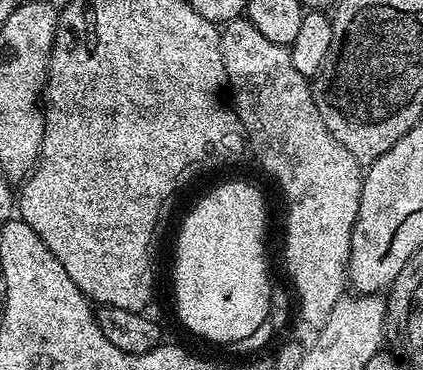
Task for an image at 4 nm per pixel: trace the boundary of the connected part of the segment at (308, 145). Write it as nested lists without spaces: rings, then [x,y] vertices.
[[[245,16],[236,18],[233,22],[224,23],[220,27],[220,32],[227,90],[228,93],[229,90],[233,93],[231,105],[245,129],[248,149],[251,151],[251,154],[253,150],[258,164],[281,185],[281,190],[285,193],[285,266],[289,269],[289,278],[293,281],[294,288],[297,289],[298,300],[301,301],[301,318],[307,325],[313,326],[312,328],[320,328],[323,324],[327,324],[327,320],[331,316],[331,308],[335,308],[335,304],[343,297],[347,290],[351,236],[353,235],[353,225],[357,219],[359,200],[361,199],[362,163],[357,162],[355,156],[351,156],[351,152],[347,152],[347,148],[340,146],[335,140],[335,136],[331,136],[331,132],[327,132],[327,128],[323,124],[323,116],[319,116],[319,108],[313,99],[313,87],[310,79],[301,75],[295,69],[295,64],[291,64],[288,46],[280,46],[271,40],[267,40],[267,36],[263,36],[263,32],[259,32],[259,28],[255,28],[255,24],[251,24],[248,17]]]

